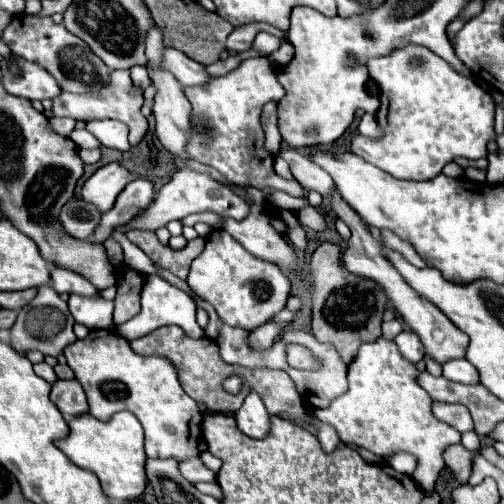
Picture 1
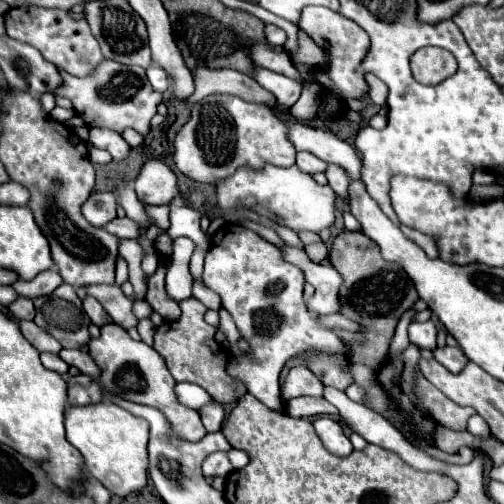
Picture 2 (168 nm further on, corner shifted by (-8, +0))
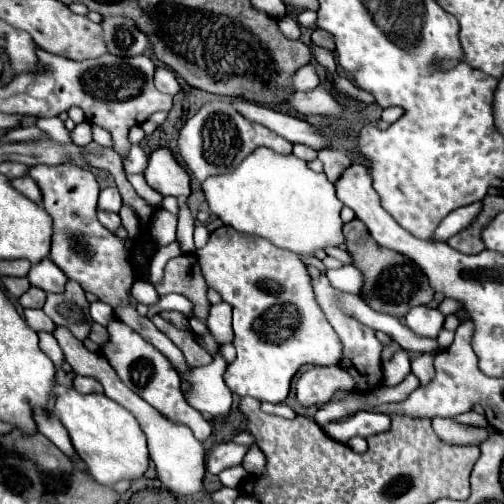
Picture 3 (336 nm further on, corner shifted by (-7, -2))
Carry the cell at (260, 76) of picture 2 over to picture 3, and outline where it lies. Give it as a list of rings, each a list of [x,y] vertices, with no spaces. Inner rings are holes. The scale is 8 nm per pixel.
[[[305,64],[297,70],[295,78],[293,78],[293,86],[297,92],[303,92],[303,90],[313,90],[317,84],[319,84],[319,74],[315,70],[313,64]]]

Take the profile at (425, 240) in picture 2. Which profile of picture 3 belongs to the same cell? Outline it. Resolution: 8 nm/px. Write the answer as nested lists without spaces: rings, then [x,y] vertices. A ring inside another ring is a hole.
[[[475,202],[475,204],[463,206],[463,208],[457,208],[455,212],[451,212],[435,230],[435,240],[445,242],[447,238],[459,234],[463,228],[467,228],[477,218],[481,208],[483,208],[483,202]]]

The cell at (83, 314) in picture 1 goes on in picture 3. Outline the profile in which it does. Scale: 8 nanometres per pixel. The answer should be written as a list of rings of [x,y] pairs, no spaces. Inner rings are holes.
[[[101,300],[93,302],[91,308],[89,308],[89,312],[91,312],[91,318],[93,318],[97,324],[101,324],[101,326],[107,326],[109,320],[113,320],[113,316],[115,316],[113,308],[111,308],[109,304],[101,302]]]

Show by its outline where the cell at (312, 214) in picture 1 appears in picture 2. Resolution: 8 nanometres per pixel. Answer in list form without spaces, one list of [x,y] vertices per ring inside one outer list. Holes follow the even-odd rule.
[[[324,242],[308,244],[308,246],[304,246],[304,250],[308,252],[308,256],[310,256],[312,262],[324,262],[328,258],[328,248],[326,248]]]

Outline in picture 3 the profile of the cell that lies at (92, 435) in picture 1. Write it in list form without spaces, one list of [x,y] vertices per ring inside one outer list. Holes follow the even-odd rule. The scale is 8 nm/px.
[[[69,386],[63,394],[55,396],[53,410],[61,424],[67,428],[75,452],[87,464],[89,474],[99,484],[113,486],[123,478],[135,480],[145,474],[149,466],[147,440],[135,416],[121,404],[113,402],[105,394],[81,394]]]

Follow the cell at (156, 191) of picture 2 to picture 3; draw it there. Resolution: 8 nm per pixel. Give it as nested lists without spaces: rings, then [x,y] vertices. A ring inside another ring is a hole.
[[[159,148],[151,152],[149,166],[145,170],[145,180],[163,196],[187,198],[191,194],[191,176],[177,162],[171,148]]]

